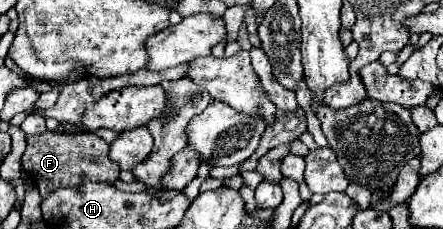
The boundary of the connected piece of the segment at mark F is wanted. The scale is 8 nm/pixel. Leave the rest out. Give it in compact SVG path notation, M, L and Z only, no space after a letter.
M43 132L27 136L27 150L21 158L23 170L33 178L41 196L53 192L53 188L83 184L83 182L107 182L115 184L119 180L119 168L107 156L109 144L91 132L65 134L65 132Z

